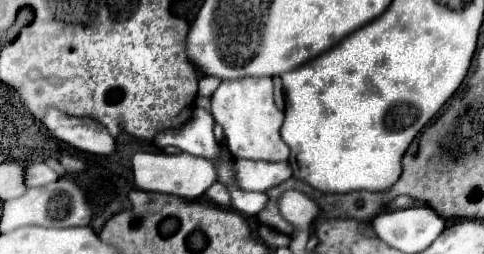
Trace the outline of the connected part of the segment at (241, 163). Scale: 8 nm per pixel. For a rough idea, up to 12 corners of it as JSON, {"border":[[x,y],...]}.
{"border":[[234,160],[234,182],[266,192],[292,176],[288,162]]}

